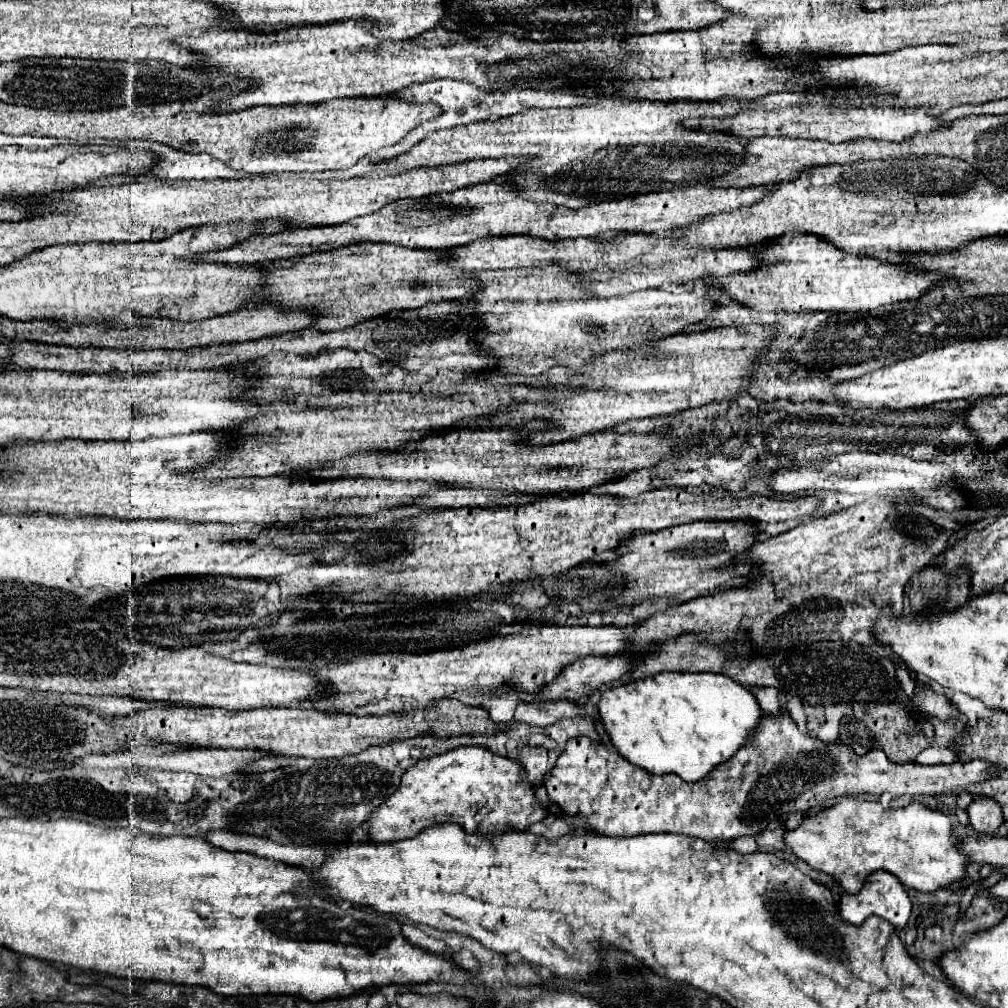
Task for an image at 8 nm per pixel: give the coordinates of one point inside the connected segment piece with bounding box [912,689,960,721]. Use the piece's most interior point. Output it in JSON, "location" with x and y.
{"location":[933,703]}

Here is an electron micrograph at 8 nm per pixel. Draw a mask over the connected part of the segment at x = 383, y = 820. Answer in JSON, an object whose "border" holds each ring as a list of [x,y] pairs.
{"border":[[[472,745],[456,747],[444,755],[434,755],[432,759],[412,765],[404,773],[400,789],[368,819],[368,835],[382,843],[398,841],[416,837],[424,827],[438,823],[458,823],[466,833],[480,831],[484,835],[496,835],[510,827],[524,831],[532,823],[542,821],[546,813],[548,805],[536,799],[534,787],[520,761]]]}

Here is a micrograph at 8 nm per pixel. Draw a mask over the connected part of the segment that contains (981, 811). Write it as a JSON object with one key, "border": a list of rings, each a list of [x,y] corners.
{"border":[[[990,797],[974,799],[972,805],[968,807],[968,815],[970,815],[970,825],[984,835],[996,833],[996,829],[1004,823],[1000,805]]]}

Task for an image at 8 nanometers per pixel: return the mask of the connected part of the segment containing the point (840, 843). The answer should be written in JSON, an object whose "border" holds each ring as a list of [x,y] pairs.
{"border":[[[840,799],[828,809],[804,815],[800,825],[784,835],[784,843],[812,869],[834,877],[846,893],[858,893],[866,877],[878,869],[898,877],[904,887],[938,891],[952,881],[962,881],[968,865],[968,859],[958,851],[950,817],[920,803],[882,811],[878,801]]]}

